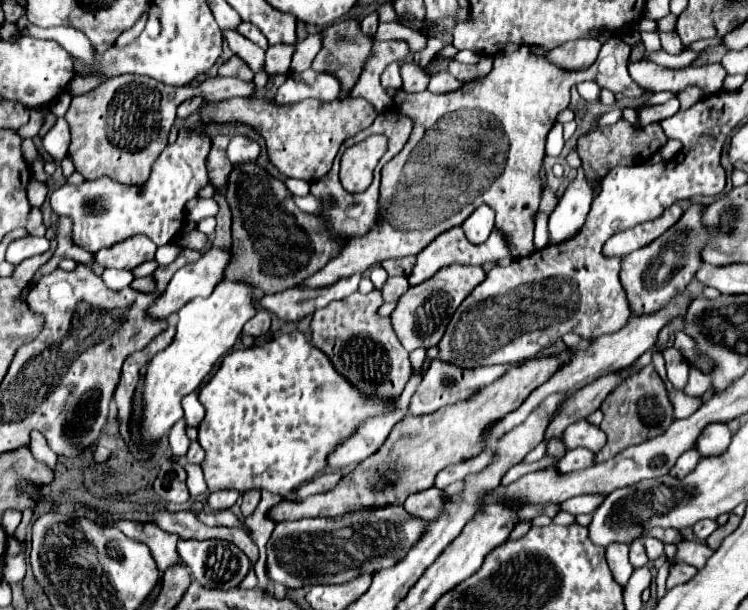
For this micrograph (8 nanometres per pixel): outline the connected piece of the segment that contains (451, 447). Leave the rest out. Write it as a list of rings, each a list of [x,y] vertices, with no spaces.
[[[568,349],[566,353],[556,357],[536,357],[520,367],[512,367],[504,377],[500,377],[492,385],[484,387],[478,395],[462,403],[448,405],[430,415],[420,417],[406,415],[400,423],[396,423],[382,449],[376,455],[362,461],[352,473],[342,477],[336,489],[312,495],[304,501],[280,501],[268,511],[268,519],[298,521],[306,517],[338,517],[356,509],[402,505],[408,495],[430,489],[440,469],[480,455],[484,451],[482,441],[484,427],[490,425],[490,421],[494,423],[506,413],[518,409],[522,401],[532,393],[532,389],[536,389],[536,385],[544,383],[564,361],[568,361],[568,355],[572,351],[574,349]]]

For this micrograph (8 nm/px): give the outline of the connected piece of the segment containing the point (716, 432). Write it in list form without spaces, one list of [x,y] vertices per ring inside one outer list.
[[[712,423],[706,429],[702,429],[700,437],[696,439],[696,451],[702,457],[720,455],[730,445],[730,429],[726,423]]]

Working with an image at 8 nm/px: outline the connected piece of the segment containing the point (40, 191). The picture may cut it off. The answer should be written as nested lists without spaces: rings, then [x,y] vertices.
[[[32,181],[28,185],[28,201],[32,201],[32,205],[40,207],[44,203],[44,199],[46,199],[46,185],[42,185],[38,181]]]

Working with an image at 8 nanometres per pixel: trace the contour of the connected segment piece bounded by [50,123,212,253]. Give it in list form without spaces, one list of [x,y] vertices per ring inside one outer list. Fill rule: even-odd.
[[[184,123],[178,139],[170,143],[156,159],[152,175],[144,185],[124,185],[112,181],[110,177],[84,181],[80,185],[66,183],[52,193],[50,205],[60,217],[72,219],[72,241],[90,253],[138,233],[148,235],[156,245],[170,243],[184,227],[186,203],[198,197],[202,187],[210,185],[206,169],[210,147],[212,141],[204,131]]]

